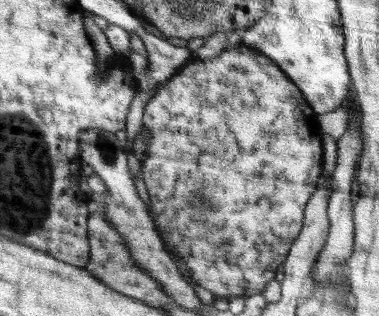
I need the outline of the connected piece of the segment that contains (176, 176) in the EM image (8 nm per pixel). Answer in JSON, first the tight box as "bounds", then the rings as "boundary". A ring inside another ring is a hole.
{"bounds":[141,43,325,299],"boundary":[[[243,43],[236,47],[226,48],[219,55],[208,60],[193,58],[164,82],[156,95],[148,101],[143,112],[142,130],[147,129],[151,138],[147,144],[142,145],[141,150],[144,156],[142,157],[141,175],[149,194],[155,229],[160,234],[168,252],[172,253],[178,261],[182,261],[187,269],[190,269],[193,283],[211,291],[217,298],[230,299],[232,296],[237,296],[246,299],[251,295],[263,293],[267,283],[275,279],[275,272],[286,260],[292,243],[303,227],[304,207],[316,190],[318,177],[323,173],[322,139],[325,134],[319,127],[317,116],[318,114],[305,101],[300,88],[292,83],[288,75],[281,71],[281,68],[270,57],[249,49]]]}

